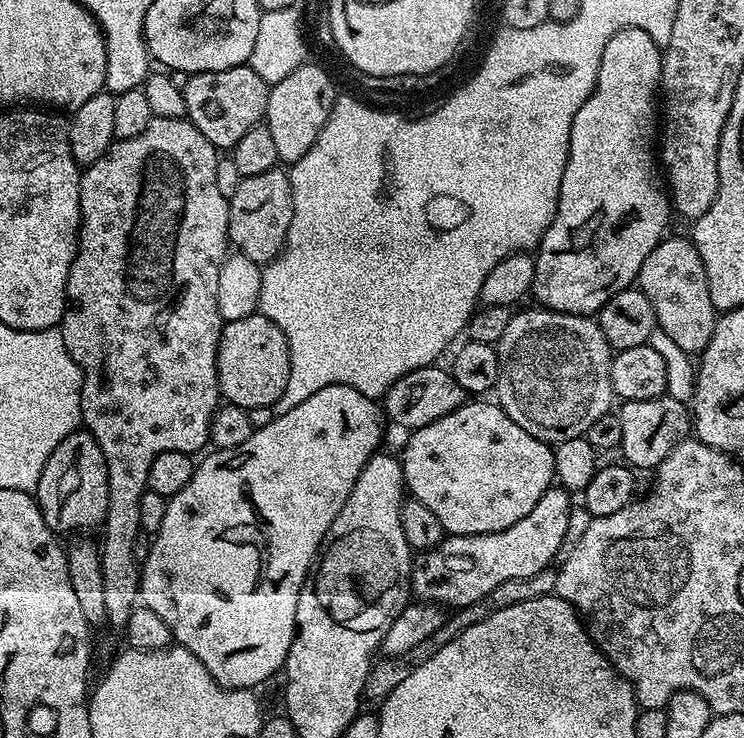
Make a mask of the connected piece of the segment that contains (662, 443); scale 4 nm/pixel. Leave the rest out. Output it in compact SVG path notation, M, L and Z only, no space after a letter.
M665 394L658 398L645 400L626 400L619 405L618 415L622 422L622 442L619 451L624 452L623 459L633 469L649 468L655 470L660 463L682 441L689 439L694 425L687 403L675 400L672 394Z

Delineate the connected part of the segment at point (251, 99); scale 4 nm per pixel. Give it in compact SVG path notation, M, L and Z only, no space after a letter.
M239 64L230 70L191 73L184 88L187 120L191 122L218 150L231 150L238 138L246 135L255 124L261 123L268 105L269 81L254 74L248 64Z

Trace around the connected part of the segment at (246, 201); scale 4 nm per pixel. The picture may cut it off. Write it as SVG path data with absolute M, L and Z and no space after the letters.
M275 167L266 170L266 174L242 176L238 190L228 201L228 239L231 247L261 266L279 256L292 221L292 181L287 171L280 171L279 167Z

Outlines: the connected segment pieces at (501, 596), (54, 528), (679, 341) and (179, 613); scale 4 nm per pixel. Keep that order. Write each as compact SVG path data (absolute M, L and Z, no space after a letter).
M552 570L534 574L528 580L511 580L510 582L502 582L502 586L494 586L494 590L490 590L490 594L486 594L486 598L482 598L465 608L455 609L445 619L444 624L438 626L438 630L434 630L434 634L430 634L430 638L425 638L420 645L414 646L414 650L406 650L406 654L384 656L377 659L368 672L363 699L365 701L376 700L375 702L383 702L390 694L390 690L397 688L408 675L414 674L414 670L418 670L418 666L422 666L422 662L428 661L429 658L434 658L434 654L438 654L438 650L442 650L442 646L454 642L454 638L458 638L458 634L462 634L462 630L470 630L470 626L482 622L490 614L494 614L498 610L506 610L506 606L518 606L518 602L530 602L534 598L547 596L555 593L555 591L556 572Z
M86 430L66 434L66 438L54 446L54 454L50 454L42 478L38 478L34 495L42 518L52 532L80 534L83 528L99 529L108 509L108 471L106 458L102 458L102 446L98 446Z
M669 235L661 239L659 244L646 254L646 262L642 262L642 270L636 276L636 284L641 292L650 298L654 306L654 314L659 331L664 331L664 336L677 348L686 355L695 357L697 354L706 350L710 338L714 334L714 326L718 319L718 310L714 302L710 302L710 282L706 282L706 266L702 266L702 258L698 254L696 245L691 239L680 236Z
M345 384L322 386L322 390L318 390L318 394L310 394L310 398L306 398L306 402L298 402L298 406L294 406L294 410L290 410L281 416L273 415L271 422L266 426L255 429L252 436L246 438L246 442L242 442L242 446L212 450L212 453L210 453L201 464L199 461L199 463L193 467L190 482L186 482L186 486L182 486L182 490L178 490L178 494L174 494L169 499L168 505L166 506L166 518L162 518L162 526L154 534L150 554L142 561L140 570L140 600L142 601L143 607L154 610L154 614L158 614L158 618L162 618L162 622L166 622L166 626L170 626L170 634L172 635L173 641L175 641L179 647L190 650L190 654L194 654L194 658L198 658L198 662L202 662L202 666L206 666L206 670L210 670L212 677L214 677L223 688L250 688L256 690L259 689L259 684L266 683L275 672L277 675L277 673L283 669L286 658L288 657L288 651L292 645L292 639L296 633L298 594L302 590L304 579L308 577L312 559L316 557L316 552L320 549L320 543L326 534L326 530L330 530L330 526L334 522L334 518L338 518L342 506L346 506L346 498L350 498L350 490L354 490L354 482L358 482L358 474L362 474L362 470L366 466L368 459L381 451L380 439L384 436L384 424L386 425L386 413L383 407L381 407L373 397L362 394L358 390L354 390L354 386L346 386Z

